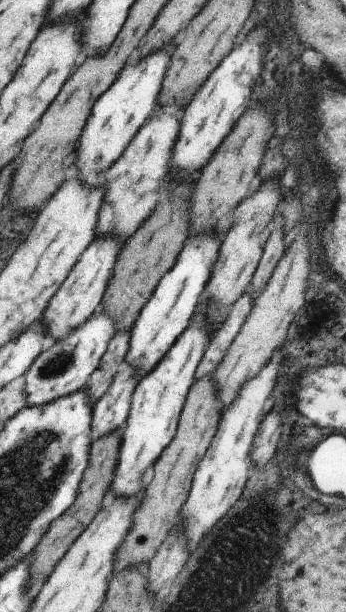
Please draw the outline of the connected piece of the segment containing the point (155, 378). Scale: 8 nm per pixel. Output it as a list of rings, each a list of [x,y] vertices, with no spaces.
[[[197,308],[197,313],[188,329],[178,338],[164,360],[149,373],[135,389],[129,418],[123,428],[120,459],[117,463],[116,477],[111,485],[109,501],[116,498],[132,498],[144,493],[144,477],[148,469],[154,469],[166,447],[176,437],[178,421],[190,389],[197,380],[198,366],[206,353],[210,340],[218,331],[213,327],[213,311]]]

